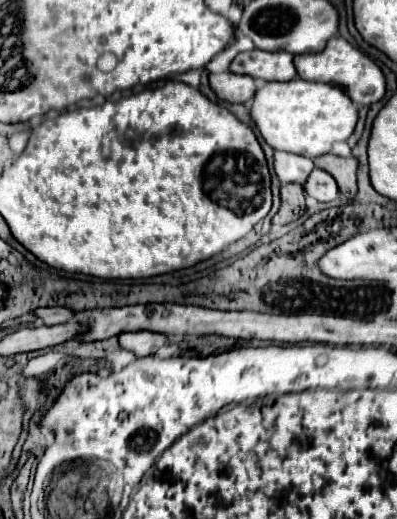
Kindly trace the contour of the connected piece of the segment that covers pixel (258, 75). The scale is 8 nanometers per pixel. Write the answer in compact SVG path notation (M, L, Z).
M253 49L239 53L231 63L231 71L263 81L291 81L297 77L293 55L287 51L271 53Z

